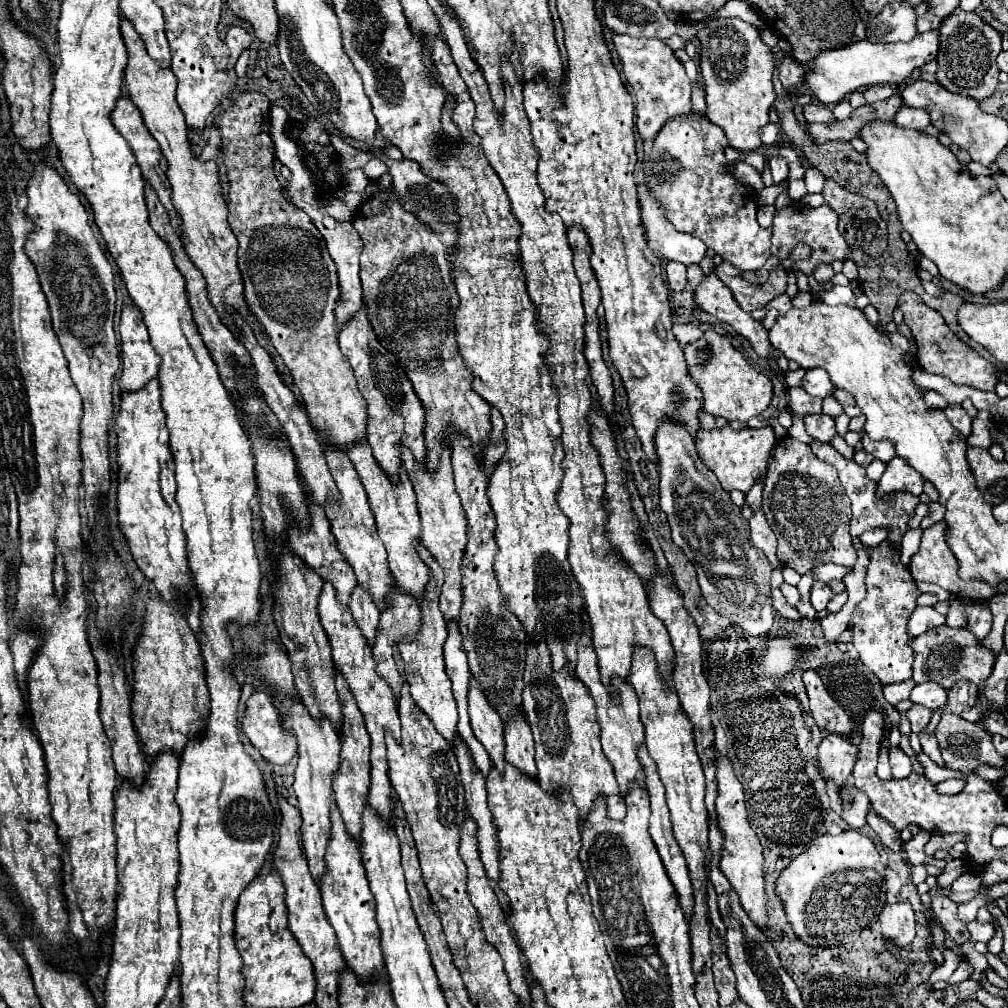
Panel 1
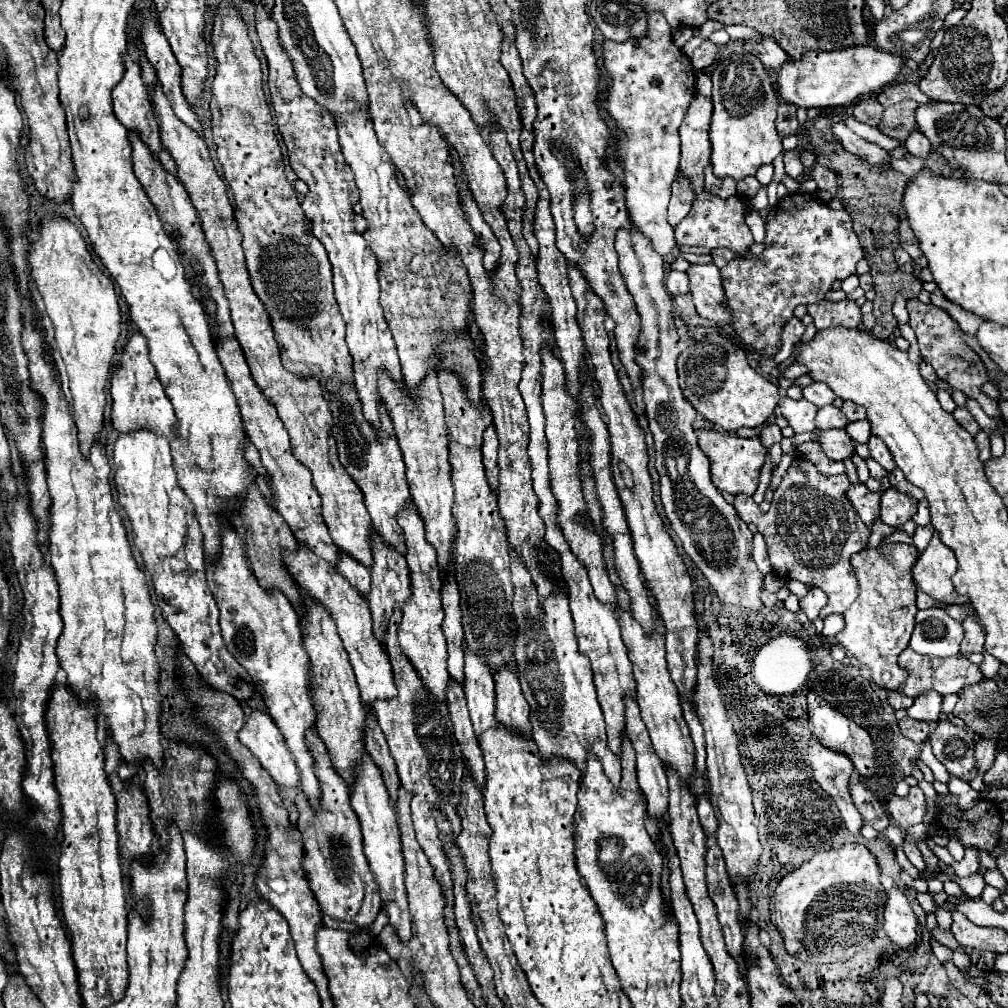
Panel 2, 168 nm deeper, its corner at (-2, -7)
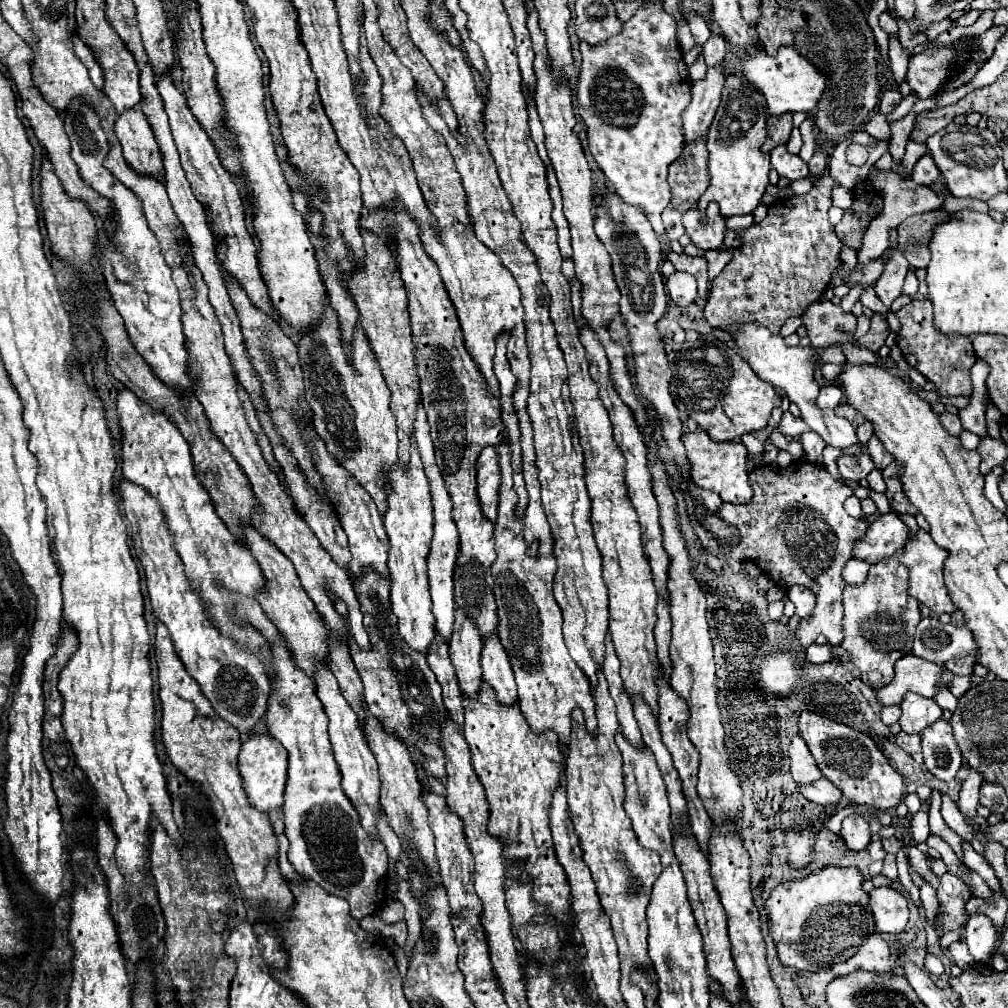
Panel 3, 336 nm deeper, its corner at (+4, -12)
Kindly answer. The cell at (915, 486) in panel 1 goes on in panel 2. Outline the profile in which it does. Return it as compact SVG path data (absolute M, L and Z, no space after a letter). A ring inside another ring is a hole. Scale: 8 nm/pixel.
M889 488L883 492L881 496L881 520L887 526L899 528L903 526L907 520L911 520L911 516L917 512L917 502L907 496L897 492L895 488Z

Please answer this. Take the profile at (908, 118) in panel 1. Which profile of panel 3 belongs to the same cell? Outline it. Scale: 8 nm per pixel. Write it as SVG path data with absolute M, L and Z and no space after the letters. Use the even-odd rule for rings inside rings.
M923 155L923 159L919 157L917 159L917 163L913 165L913 173L911 173L911 179L915 181L915 183L919 183L919 185L929 185L929 183L933 183L935 179L939 179L939 169L937 169L937 165L931 161L931 157L929 155Z

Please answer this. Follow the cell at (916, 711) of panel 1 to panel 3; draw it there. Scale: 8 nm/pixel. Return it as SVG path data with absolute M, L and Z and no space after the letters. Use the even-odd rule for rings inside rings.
M897 733L895 735L895 741L897 741L897 745L905 751L905 753L917 753L917 751L921 751L921 737L919 735L915 735L915 733Z

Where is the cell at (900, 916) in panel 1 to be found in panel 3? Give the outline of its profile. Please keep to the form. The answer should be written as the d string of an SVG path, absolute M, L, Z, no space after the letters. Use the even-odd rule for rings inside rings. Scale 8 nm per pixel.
M879 887L869 891L869 905L873 911L875 925L881 933L899 935L903 933L909 919L907 899L893 887Z

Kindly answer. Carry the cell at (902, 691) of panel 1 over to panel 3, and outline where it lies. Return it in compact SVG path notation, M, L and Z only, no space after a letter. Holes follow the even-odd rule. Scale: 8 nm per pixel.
M899 705L881 707L881 719L883 719L885 725L893 725L899 717L901 717L901 707L899 707Z

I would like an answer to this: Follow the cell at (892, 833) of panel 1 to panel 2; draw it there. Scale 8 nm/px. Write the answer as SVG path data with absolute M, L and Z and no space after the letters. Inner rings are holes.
M855 776L851 778L851 784L849 784L849 794L851 794L851 800L853 804L857 806L857 810L861 812L861 816L865 818L867 824L871 824L877 832L883 832L887 826L889 826L889 818L879 802L877 796L873 796L861 780L857 780Z

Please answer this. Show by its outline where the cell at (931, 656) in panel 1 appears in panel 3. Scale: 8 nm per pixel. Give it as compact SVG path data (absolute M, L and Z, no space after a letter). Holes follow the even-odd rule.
M905 655L895 663L893 681L877 691L881 705L899 705L907 691L919 693L923 697L935 697L939 687L949 687L953 673L941 669L935 663L927 663L915 655Z

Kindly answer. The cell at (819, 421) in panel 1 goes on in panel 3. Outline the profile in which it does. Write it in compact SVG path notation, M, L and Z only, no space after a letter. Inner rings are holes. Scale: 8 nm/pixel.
M867 453L855 457L855 455L839 455L837 459L837 467L841 471L841 475L845 479L853 479L853 481L859 481L859 479L865 479L871 471L873 471L873 461Z

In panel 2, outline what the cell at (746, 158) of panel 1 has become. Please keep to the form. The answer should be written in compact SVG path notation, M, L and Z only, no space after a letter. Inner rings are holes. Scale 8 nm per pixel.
M763 186L755 198L751 198L751 208L755 210L771 210L771 204L767 202L767 188Z

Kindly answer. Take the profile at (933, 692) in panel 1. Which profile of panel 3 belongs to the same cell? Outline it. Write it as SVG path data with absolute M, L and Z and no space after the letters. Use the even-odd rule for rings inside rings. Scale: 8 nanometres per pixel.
M907 693L901 703L901 719L899 725L905 733L921 733L925 727L935 723L941 717L941 707L927 697L921 697L917 693Z

